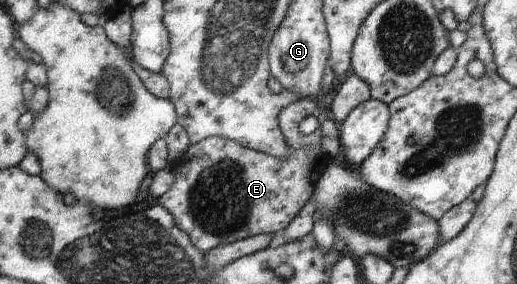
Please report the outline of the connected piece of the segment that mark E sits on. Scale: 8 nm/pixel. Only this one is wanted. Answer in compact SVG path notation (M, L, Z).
M303 98L279 113L279 127L285 145L289 147L287 159L277 159L254 149L242 146L236 141L217 136L203 139L201 143L190 145L186 154L176 161L173 166L175 179L167 193L159 199L162 205L171 213L177 227L191 239L191 243L204 254L219 245L227 245L237 240L255 237L259 234L282 233L295 219L295 215L311 199L319 176L325 171L332 160L321 146L321 125L312 133L305 135L299 131L299 123L313 115L317 104L315 99Z

